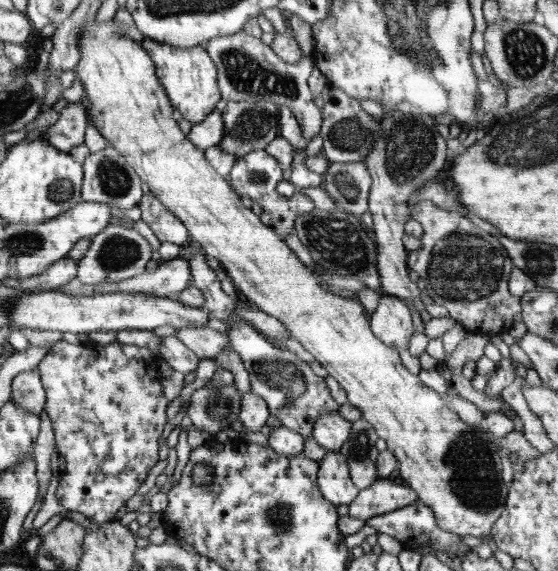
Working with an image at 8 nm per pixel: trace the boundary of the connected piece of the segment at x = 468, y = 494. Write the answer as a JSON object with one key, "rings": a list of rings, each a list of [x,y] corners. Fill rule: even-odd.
{"rings":[[[97,17],[82,28],[78,40],[80,61],[73,69],[85,93],[86,113],[91,115],[86,121],[91,121],[107,143],[119,151],[127,164],[135,169],[142,183],[149,187],[150,193],[190,229],[194,244],[200,246],[207,257],[215,257],[220,261],[222,269],[226,270],[229,280],[236,287],[236,294],[281,321],[292,337],[315,357],[317,363],[326,368],[328,375],[341,384],[346,391],[347,401],[361,411],[362,418],[373,426],[378,437],[386,441],[389,451],[398,461],[405,485],[413,488],[419,502],[433,509],[438,527],[459,537],[467,535],[483,540],[489,536],[506,509],[508,496],[508,487],[501,477],[501,458],[497,445],[481,428],[472,429],[466,425],[433,389],[425,387],[417,375],[409,373],[401,365],[397,348],[384,344],[374,334],[366,309],[356,298],[343,298],[323,289],[314,269],[305,267],[293,249],[279,241],[279,235],[265,227],[259,217],[239,201],[233,185],[229,185],[212,168],[201,148],[197,148],[189,135],[181,131],[177,111],[146,49],[122,33],[115,18],[103,23],[95,19]]]}

